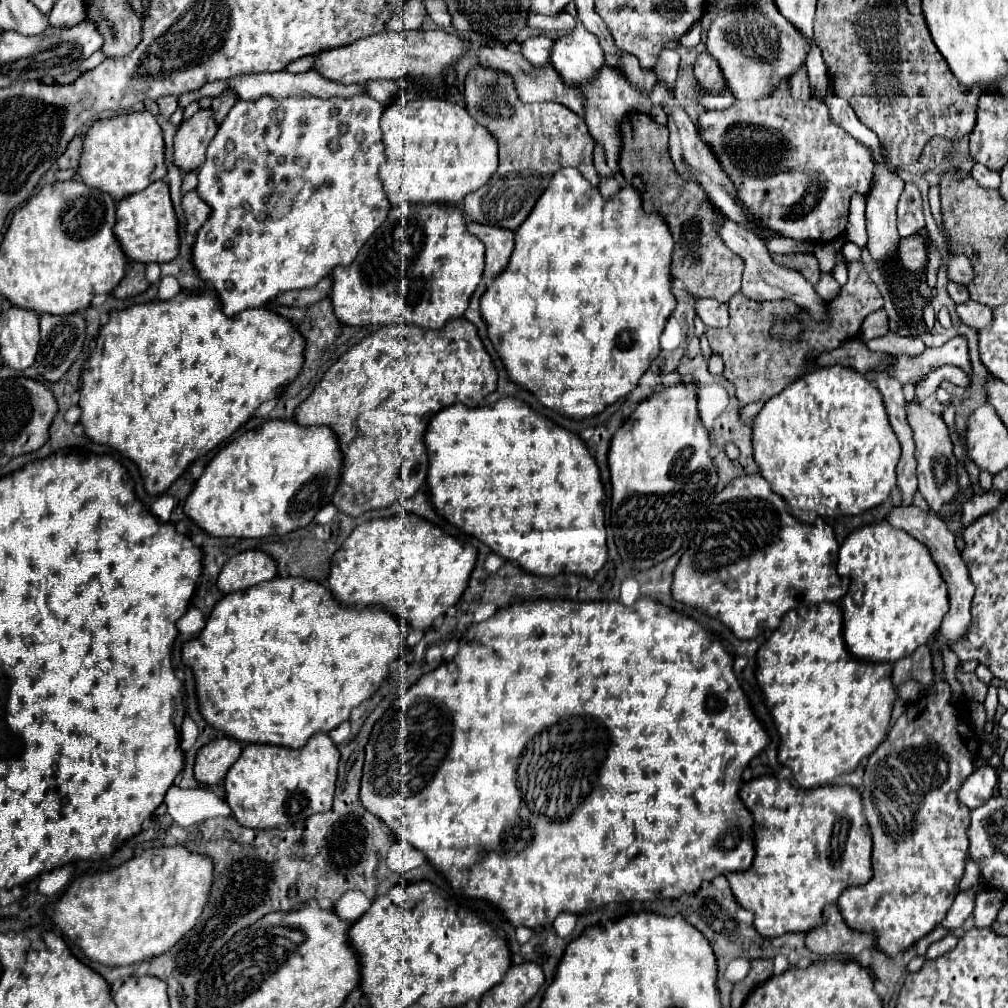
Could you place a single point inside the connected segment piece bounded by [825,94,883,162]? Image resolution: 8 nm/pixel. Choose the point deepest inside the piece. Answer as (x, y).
(841, 110)

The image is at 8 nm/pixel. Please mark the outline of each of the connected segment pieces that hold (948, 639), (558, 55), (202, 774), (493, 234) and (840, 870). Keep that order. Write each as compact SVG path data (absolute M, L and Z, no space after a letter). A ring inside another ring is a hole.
M917 506L891 508L891 512L887 516L887 522L893 524L895 528L899 528L899 530L905 530L907 534L911 534L913 538L917 538L919 542L923 542L929 548L929 552L931 552L931 556L933 556L933 560L935 560L935 564L937 564L937 568L939 568L939 572L941 572L941 576L943 576L943 580L947 584L949 606L951 606L949 612L947 612L947 616L943 618L937 646L941 646L941 644L951 646L951 642L955 642L955 638L961 638L965 634L965 630L967 630L967 626L971 622L969 608L971 608L971 598L973 598L973 592L975 592L975 586L969 580L967 566L965 566L965 562L961 558L961 552L955 546L955 534L947 528L947 524L937 514L923 512Z
M579 24L573 32L553 40L549 62L565 84L581 86L595 76L605 58L599 40Z
M221 736L197 752L195 760L195 780L205 786L219 784L231 764L239 758L241 744L233 738Z
M467 222L467 230L485 244L485 278L501 274L513 252L513 230Z
M759 776L747 784L741 786L739 790L739 796L743 800L743 804L747 806L747 810L751 810L753 814L753 822L755 822L755 858L753 858L753 864L749 870L745 872L731 872L727 874L727 880L731 884L731 890L737 898L737 902L753 912L753 926L755 930L765 936L765 938L777 938L777 936L783 936L787 932L807 932L815 926L819 926L823 922L823 908L827 904L835 904L839 894L849 888L849 886L861 886L865 884L873 872L871 872L871 834L869 834L869 826L867 826L867 820L863 816L863 802L861 802L861 794L853 788L853 786L839 786L839 784L829 784L829 786L819 786L819 788L811 788L811 790L803 790L803 788L797 788L793 786L791 782L787 780L777 780L775 776Z

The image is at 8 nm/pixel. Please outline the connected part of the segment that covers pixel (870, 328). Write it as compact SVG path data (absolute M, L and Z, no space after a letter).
M877 310L875 314L871 314L867 320L865 320L865 324L861 326L861 340L863 342L867 342L867 340L871 340L871 338L877 338L877 336L883 336L883 334L887 334L887 314L885 314L885 310Z

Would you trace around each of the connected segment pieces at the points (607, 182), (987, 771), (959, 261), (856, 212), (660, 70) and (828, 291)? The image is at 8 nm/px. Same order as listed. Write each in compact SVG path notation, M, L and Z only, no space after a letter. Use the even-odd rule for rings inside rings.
M601 178L601 184L599 184L599 190L601 190L601 194L603 194L603 198L613 198L615 194L619 194L619 190L621 190L621 186L619 186L619 182L615 180L615 178Z
M983 766L975 770L959 788L959 802L963 802L967 808L979 808L983 802L987 802L995 794L997 786L997 772L989 766Z
M949 254L947 256L947 278L951 282L959 282L959 284L971 282L971 278L973 278L971 262L963 254Z
M855 194L851 198L849 206L849 224L845 230L845 240L857 244L859 248L865 248L867 244L867 230L865 230L865 198L861 194Z
M663 48L661 56L657 58L657 64L653 66L655 74L657 74L657 82L665 84L669 90L675 88L675 76L677 76L677 68L679 68L679 52L675 48Z
M821 274L819 282L815 284L815 290L823 300L831 300L831 298L835 298L839 294L841 286L835 282L835 278L831 274Z

